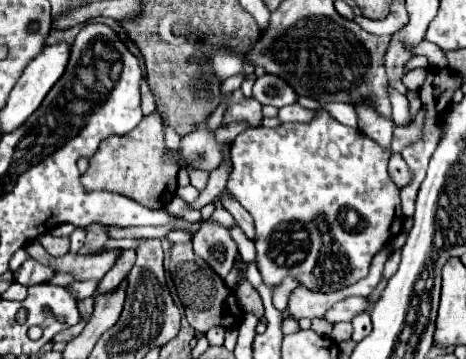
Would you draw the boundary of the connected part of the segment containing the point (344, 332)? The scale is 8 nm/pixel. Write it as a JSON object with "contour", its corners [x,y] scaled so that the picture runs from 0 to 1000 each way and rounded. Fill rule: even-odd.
{"contour":[[[725,900],[725,905],[717,905],[717,922],[712,922],[712,944],[717,950],[742,950],[742,944],[751,944],[751,933],[755,933],[755,900]]]}

